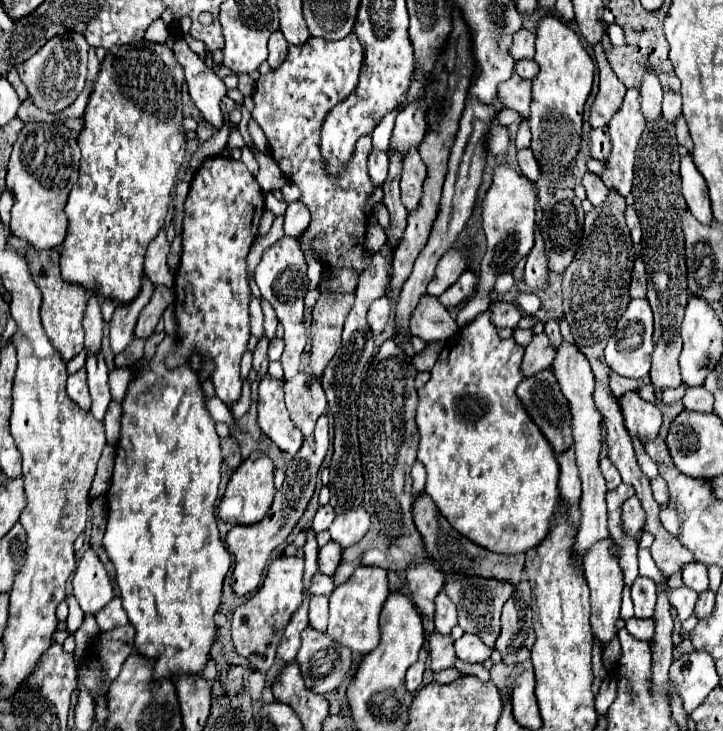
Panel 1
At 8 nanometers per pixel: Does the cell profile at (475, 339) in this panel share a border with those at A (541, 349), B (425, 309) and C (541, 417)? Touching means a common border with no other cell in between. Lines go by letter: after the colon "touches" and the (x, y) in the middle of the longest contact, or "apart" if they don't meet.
A: touches (521, 363)
B: touches (453, 335)
C: touches (532, 418)

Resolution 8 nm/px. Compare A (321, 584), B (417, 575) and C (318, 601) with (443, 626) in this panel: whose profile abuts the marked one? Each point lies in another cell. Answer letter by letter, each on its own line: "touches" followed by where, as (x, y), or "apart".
A: apart
B: touches (434, 603)
C: apart

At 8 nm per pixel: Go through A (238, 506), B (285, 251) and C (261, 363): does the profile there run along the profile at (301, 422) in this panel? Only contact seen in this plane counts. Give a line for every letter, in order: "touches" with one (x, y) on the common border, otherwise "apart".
A: apart
B: touches (299, 368)
C: apart

